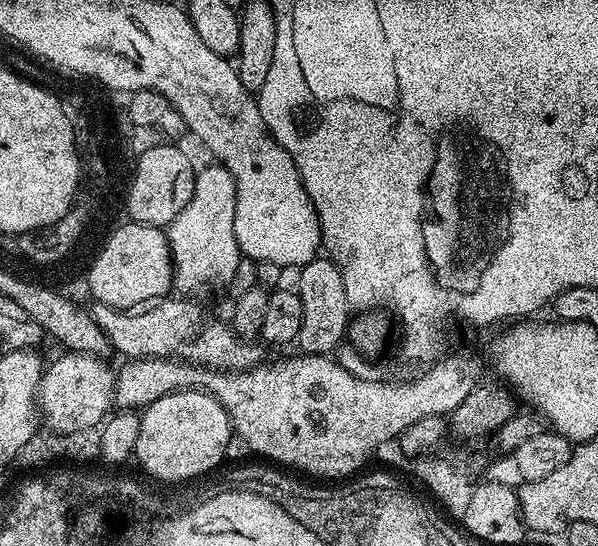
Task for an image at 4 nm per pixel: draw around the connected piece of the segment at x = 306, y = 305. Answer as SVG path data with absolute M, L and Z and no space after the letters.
M317 256L312 262L306 262L298 274L297 293L303 313L297 339L298 349L303 352L331 352L339 341L347 338L347 327L353 317L349 296L345 296L345 280L339 267L327 256Z

